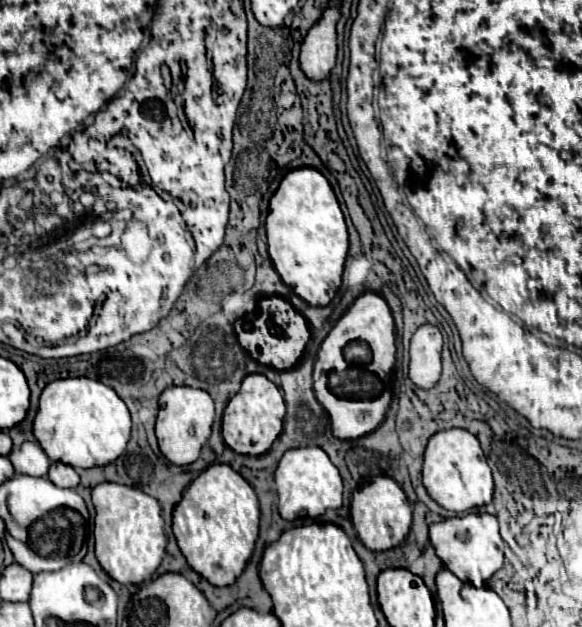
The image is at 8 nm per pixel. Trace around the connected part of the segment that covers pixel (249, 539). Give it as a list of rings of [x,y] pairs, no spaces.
[[[214,463],[188,485],[172,517],[172,529],[188,565],[216,587],[232,585],[244,571],[258,539],[260,507],[250,483],[230,465]]]

